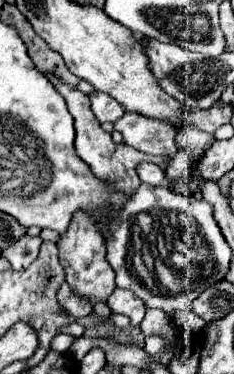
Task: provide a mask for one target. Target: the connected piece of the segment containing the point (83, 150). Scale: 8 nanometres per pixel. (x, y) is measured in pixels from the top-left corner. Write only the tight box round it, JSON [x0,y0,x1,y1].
[45,75,153,195]

